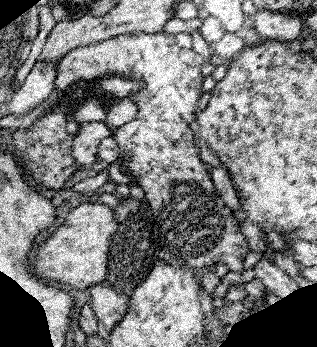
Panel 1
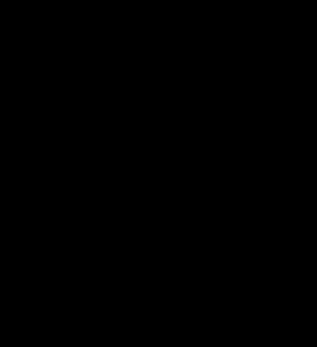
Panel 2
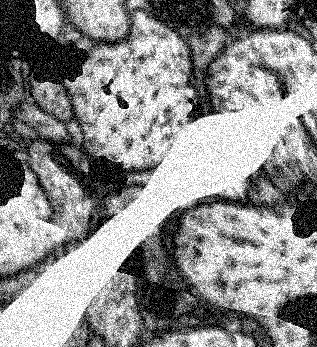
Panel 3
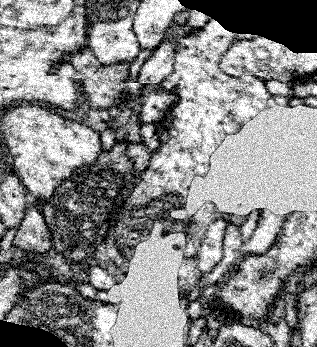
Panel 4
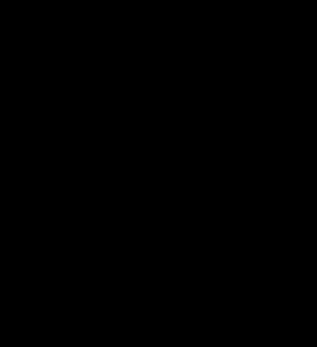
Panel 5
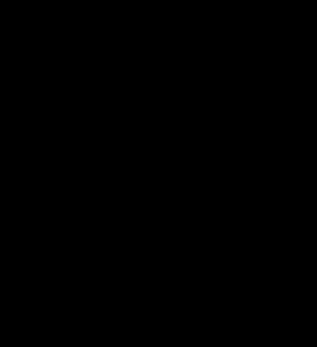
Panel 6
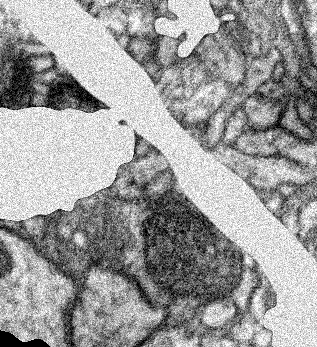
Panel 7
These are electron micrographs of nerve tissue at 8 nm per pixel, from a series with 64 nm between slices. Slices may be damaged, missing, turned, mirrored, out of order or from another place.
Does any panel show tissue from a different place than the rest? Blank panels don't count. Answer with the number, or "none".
3

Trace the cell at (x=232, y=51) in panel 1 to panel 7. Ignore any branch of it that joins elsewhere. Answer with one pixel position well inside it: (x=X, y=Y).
(x=138, y=50)

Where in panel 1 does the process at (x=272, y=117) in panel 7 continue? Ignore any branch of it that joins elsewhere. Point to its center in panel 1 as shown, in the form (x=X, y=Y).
(x=223, y=184)

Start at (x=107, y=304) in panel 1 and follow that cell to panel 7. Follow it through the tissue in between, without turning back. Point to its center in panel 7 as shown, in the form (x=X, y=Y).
(x=217, y=315)

